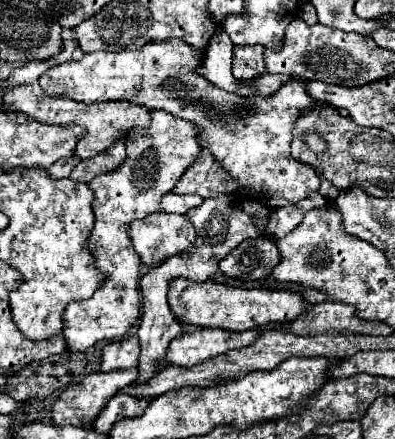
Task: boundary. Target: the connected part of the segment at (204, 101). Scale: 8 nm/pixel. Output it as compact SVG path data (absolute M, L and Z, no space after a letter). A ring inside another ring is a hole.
M166 41L166 45L150 43L140 51L124 53L98 51L84 55L80 61L68 61L50 69L42 75L40 85L50 95L68 95L82 103L126 99L150 111L162 109L174 117L196 123L206 129L200 135L200 143L214 153L230 177L244 185L242 199L260 201L268 209L296 205L300 199L318 191L320 177L316 171L290 155L294 121L302 109L316 105L302 81L288 81L274 97L238 97L224 89L214 89L214 85L194 73L194 69L202 65L202 59L204 53L194 53L194 49L182 45L182 41ZM134 87L140 87L138 95L134 95Z

